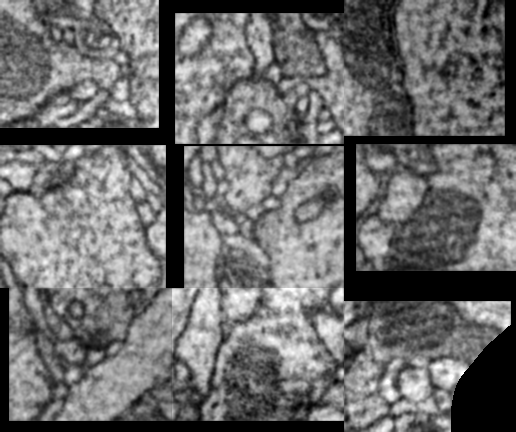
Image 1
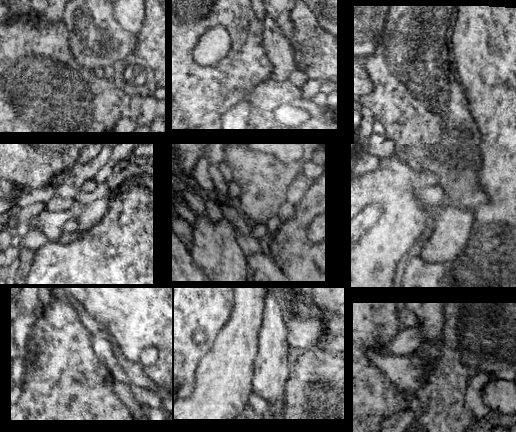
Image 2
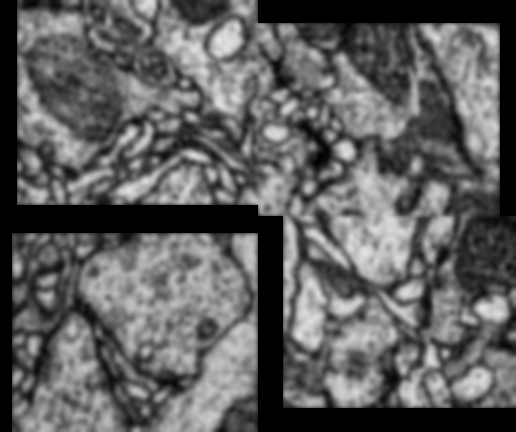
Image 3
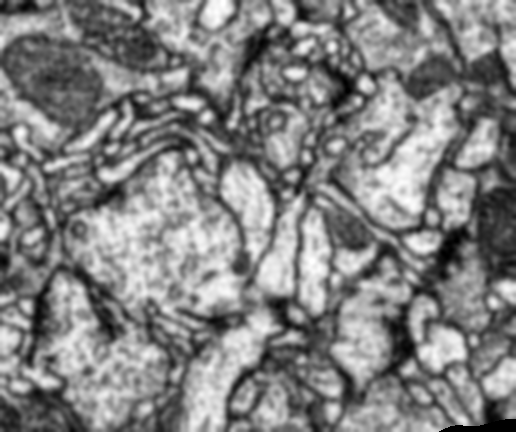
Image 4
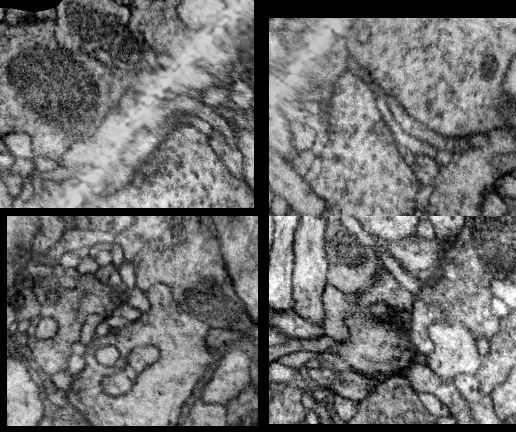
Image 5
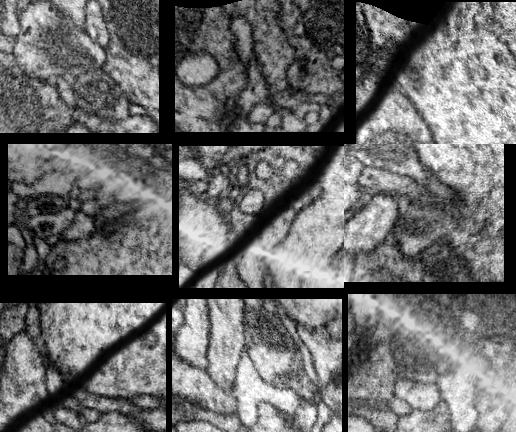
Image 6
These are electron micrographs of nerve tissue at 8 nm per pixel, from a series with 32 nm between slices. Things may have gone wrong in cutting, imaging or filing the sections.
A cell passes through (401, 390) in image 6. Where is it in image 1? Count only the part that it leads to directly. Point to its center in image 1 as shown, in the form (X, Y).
(415, 385)

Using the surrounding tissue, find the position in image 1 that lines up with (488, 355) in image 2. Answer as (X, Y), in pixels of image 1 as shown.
(404, 340)

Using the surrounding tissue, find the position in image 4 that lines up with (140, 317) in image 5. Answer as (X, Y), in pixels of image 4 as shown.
(369, 103)

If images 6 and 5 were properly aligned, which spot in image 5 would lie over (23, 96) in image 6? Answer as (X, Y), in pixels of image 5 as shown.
(73, 75)

